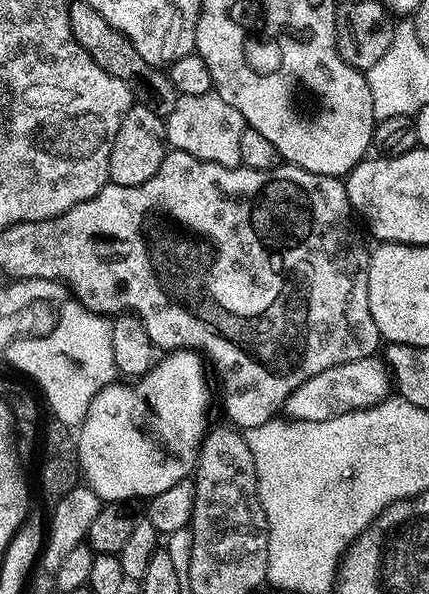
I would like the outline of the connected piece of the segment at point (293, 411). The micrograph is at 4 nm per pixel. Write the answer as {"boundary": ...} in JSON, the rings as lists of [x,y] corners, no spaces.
{"boundary":[[[372,356],[353,360],[349,364],[337,364],[317,372],[305,384],[301,384],[285,400],[282,413],[290,421],[327,421],[339,417],[347,411],[368,409],[377,405],[392,393],[393,383],[382,357]]]}

